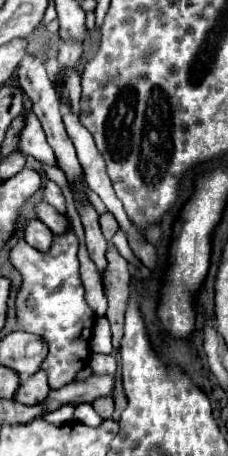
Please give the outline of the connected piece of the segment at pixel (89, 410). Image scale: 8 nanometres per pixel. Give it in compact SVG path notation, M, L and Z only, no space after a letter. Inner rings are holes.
M81 403L75 407L75 413L73 413L73 419L79 421L79 423L85 423L89 427L97 427L103 419L93 411L93 407L89 403Z

